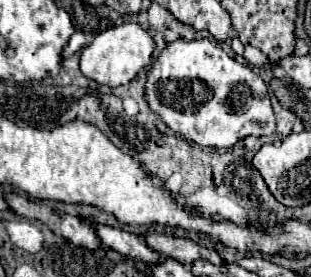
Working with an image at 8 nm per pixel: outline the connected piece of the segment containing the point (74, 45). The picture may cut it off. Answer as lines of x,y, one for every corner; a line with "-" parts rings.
75,31
73,37
69,39
67,47
63,49
63,57
71,57
73,53
77,53
77,51
83,49
83,47
85,47
85,33
83,33
83,31

